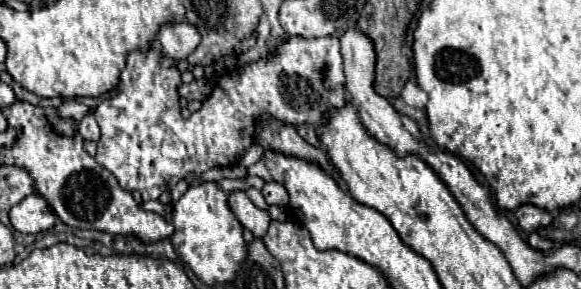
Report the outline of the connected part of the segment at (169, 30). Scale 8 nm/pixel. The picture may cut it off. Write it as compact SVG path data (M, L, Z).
M179 22L179 24L165 24L159 30L157 40L161 44L159 50L163 56L171 60L183 60L199 46L201 36L195 26L189 26L187 22Z

